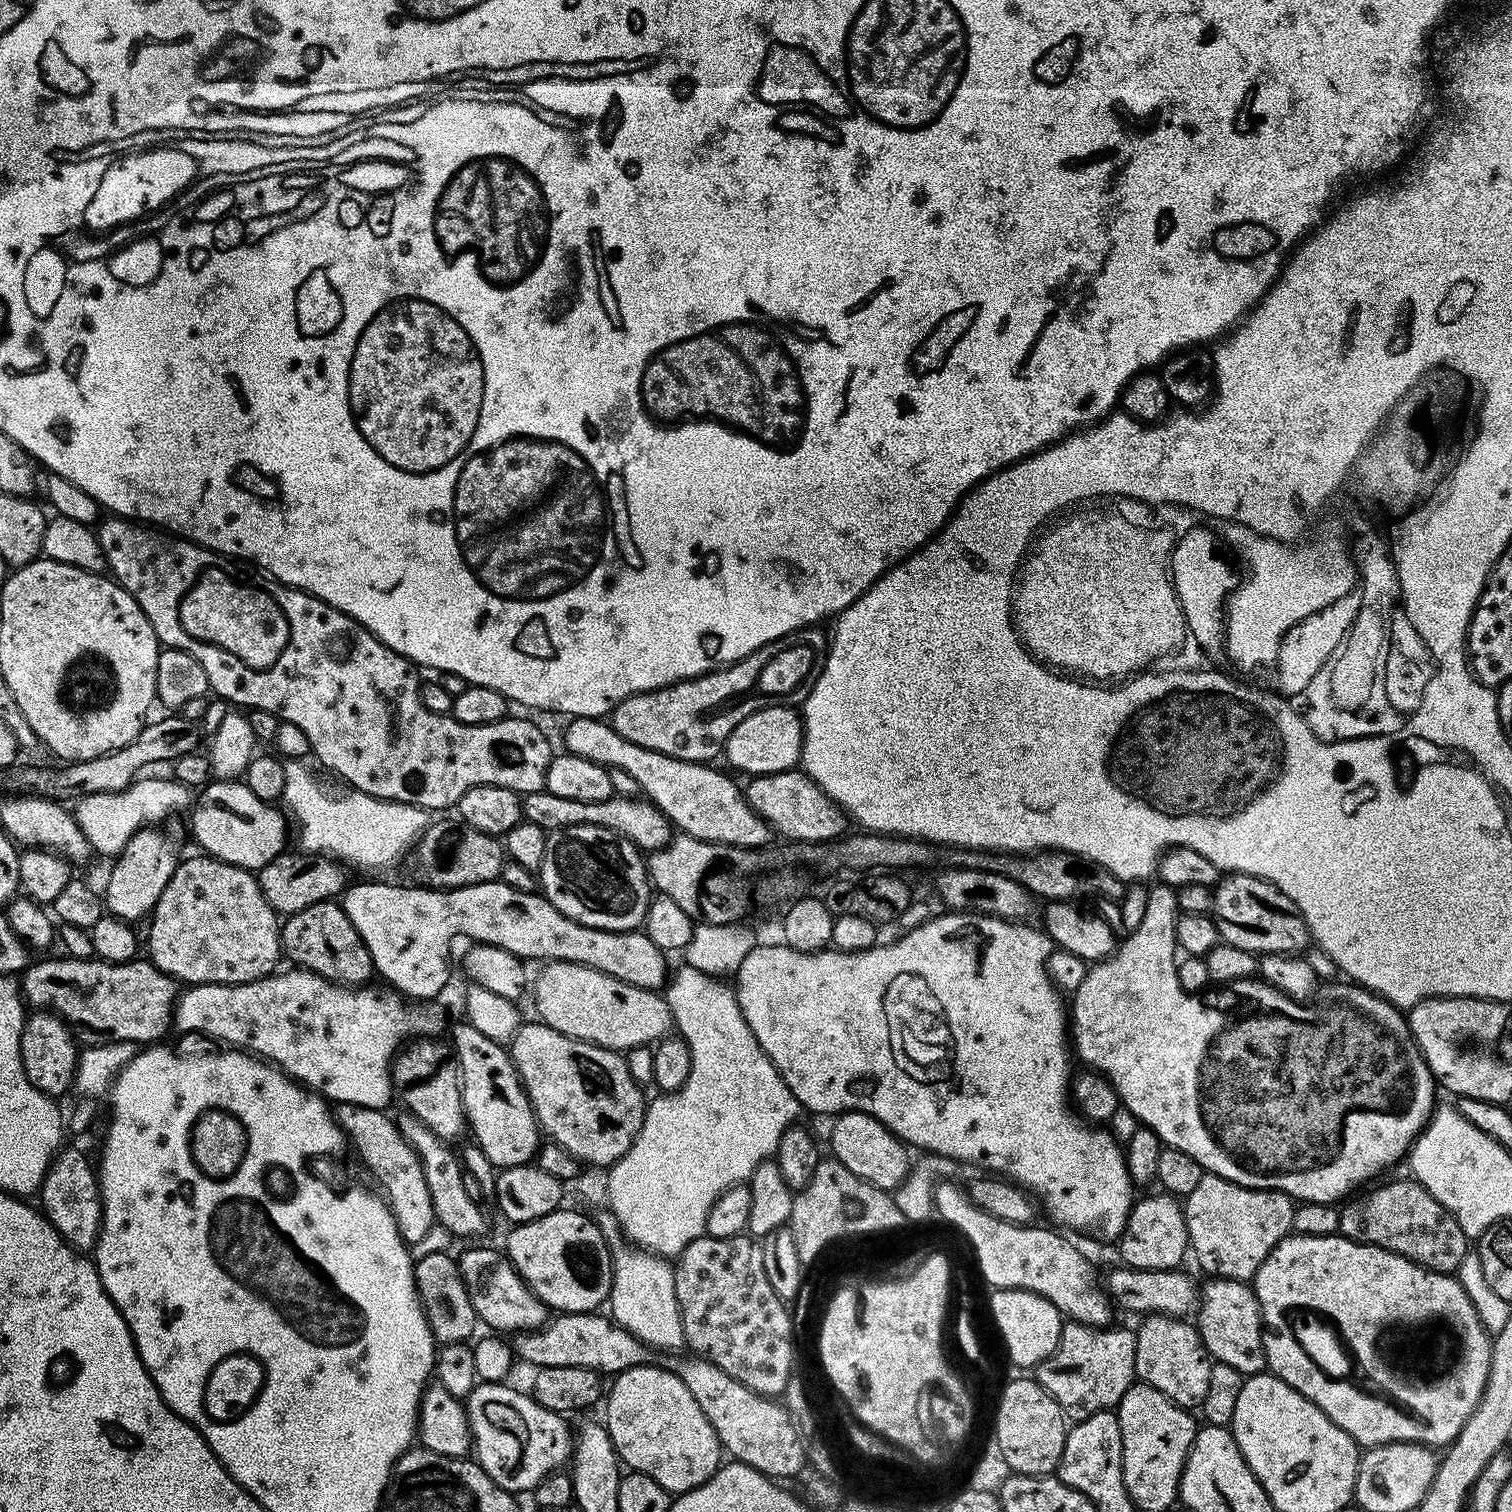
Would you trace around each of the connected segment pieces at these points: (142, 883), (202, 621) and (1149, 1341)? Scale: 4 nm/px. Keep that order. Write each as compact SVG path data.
M141 827L124 843L124 849L115 857L116 865L108 876L108 885L102 889L107 911L118 920L137 922L143 916L145 919L155 908L158 898L162 898L162 890L166 890L166 882L170 882L176 869L178 856L175 856L175 846L152 828L155 827Z
M217 554L213 562L197 569L179 600L178 622L190 638L230 650L234 658L261 672L282 658L291 634L290 621L282 615L275 595L272 597L256 584L239 584L232 564L235 563L231 559Z
M1148 1314L1141 1320L1144 1321L1140 1328L1135 1329L1136 1380L1166 1394L1166 1398L1170 1398L1180 1408L1199 1409L1206 1398L1210 1370L1214 1363L1202 1342L1199 1328L1195 1323L1179 1316Z

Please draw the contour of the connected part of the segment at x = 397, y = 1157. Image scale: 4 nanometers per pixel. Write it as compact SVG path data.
M336 1104L334 1108L336 1123L344 1131L347 1143L360 1155L369 1174L380 1183L379 1191L392 1211L396 1229L410 1246L419 1242L436 1224L434 1202L430 1202L430 1186L426 1186L426 1174L418 1154L401 1134L399 1123L388 1114L379 1108L357 1104Z

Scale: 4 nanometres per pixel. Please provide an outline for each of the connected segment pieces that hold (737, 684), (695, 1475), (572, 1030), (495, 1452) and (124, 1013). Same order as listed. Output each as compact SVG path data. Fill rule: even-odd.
M820 630L801 631L798 636L800 641L793 646L792 653L784 652L788 648L787 639L775 640L746 654L746 658L696 676L693 680L683 680L653 692L634 694L612 709L612 728L618 730L618 734L622 734L626 742L646 746L650 750L679 760L689 760L695 764L715 761L712 759L723 753L726 738L730 738L734 726L738 726L742 718L756 712L758 701L752 697L752 691L755 690L760 675L771 664L773 674L781 676L786 687L796 688L797 697L803 698L808 695L808 668L815 669L826 652L826 636L816 631ZM787 664L789 668L784 668Z
M656 1367L628 1368L613 1379L606 1392L606 1427L617 1457L631 1471L654 1478L667 1492L683 1494L705 1484L721 1467L720 1439L675 1372Z
M561 960L545 963L541 968L544 969L534 976L536 1012L540 1015L537 1017L546 1026L550 1026L570 1038L585 1040L623 1054L628 1049L637 1048L643 1044L655 1045L673 1031L674 1021L668 1009L668 1003L665 1002L659 991L630 986L626 982L622 982L618 978L610 978L610 974L602 974L590 966L571 964Z
M480 1382L466 1396L468 1424L472 1427L474 1459L499 1488L513 1494L531 1493L547 1476L569 1463L574 1432L563 1415L546 1410L527 1391L507 1388L504 1382Z
M65 955L64 960L40 960L37 962L29 963L28 967L24 969L22 973L22 995L29 1005L36 1010L51 1010L55 1015L59 1016L73 1033L81 1041L85 1040L89 1046L97 1046L106 1044L109 1041L129 1040L130 1042L139 1046L148 1046L156 1040L159 1036L164 1036L170 1032L170 1025L174 1020L174 1009L176 1007L176 1001L178 999L178 984L172 977L167 976L162 970L158 970L158 966L154 966L152 961L147 958L133 958L122 962L121 964L111 964L108 960L102 960L99 958L93 958L91 960L76 960L73 956Z

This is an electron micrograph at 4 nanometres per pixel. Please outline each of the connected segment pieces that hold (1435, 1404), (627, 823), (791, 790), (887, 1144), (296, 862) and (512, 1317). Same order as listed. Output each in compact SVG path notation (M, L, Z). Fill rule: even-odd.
M1290 1234L1262 1262L1254 1277L1254 1291L1260 1303L1260 1321L1264 1324L1264 1358L1271 1375L1289 1384L1294 1390L1314 1402L1346 1434L1350 1434L1357 1445L1379 1446L1382 1444L1423 1444L1425 1446L1447 1446L1458 1438L1462 1426L1474 1414L1490 1374L1493 1337L1482 1326L1474 1302L1466 1298L1466 1290L1457 1282L1455 1275L1446 1272L1431 1272L1413 1260L1407 1260L1397 1252L1391 1252L1369 1244L1355 1244L1345 1236L1298 1236ZM1352 1372L1352 1388L1344 1379Z
M526 792L522 796L523 819L542 826L549 833L566 826L602 826L634 842L634 846L647 854L667 846L674 835L674 829L668 819L655 808L647 798L633 798L613 794L602 802L577 802L575 798L558 798L558 794L543 792Z
M803 770L753 776L747 782L748 788L746 784L743 793L748 805L767 822L773 833L781 832L791 842L826 844L849 831L850 820L844 809L835 804Z
M841 1112L831 1124L830 1152L842 1166L878 1188L895 1190L899 1187L910 1169L909 1149L885 1124L865 1112Z
M285 850L258 870L260 889L270 906L281 917L287 918L323 900L339 897L349 887L349 869L341 861L323 854L303 850Z
M468 1248L458 1256L460 1273L468 1287L477 1321L481 1325L489 1324L492 1327L489 1329L500 1334L531 1332L544 1327L550 1316L549 1309L529 1290L528 1283L516 1273L507 1255L496 1248Z

